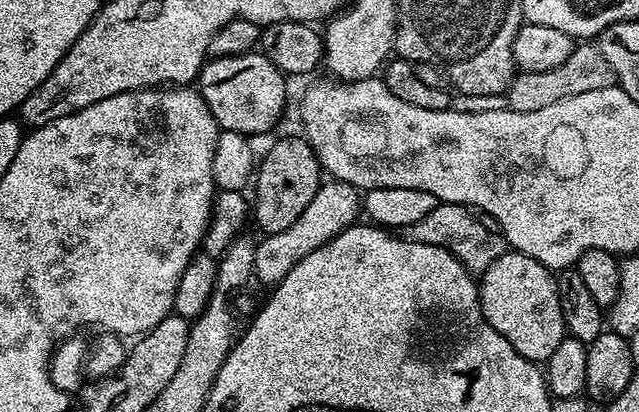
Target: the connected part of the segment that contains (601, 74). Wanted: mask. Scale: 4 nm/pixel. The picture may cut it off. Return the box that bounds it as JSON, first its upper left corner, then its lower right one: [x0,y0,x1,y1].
[503,45,615,112]

